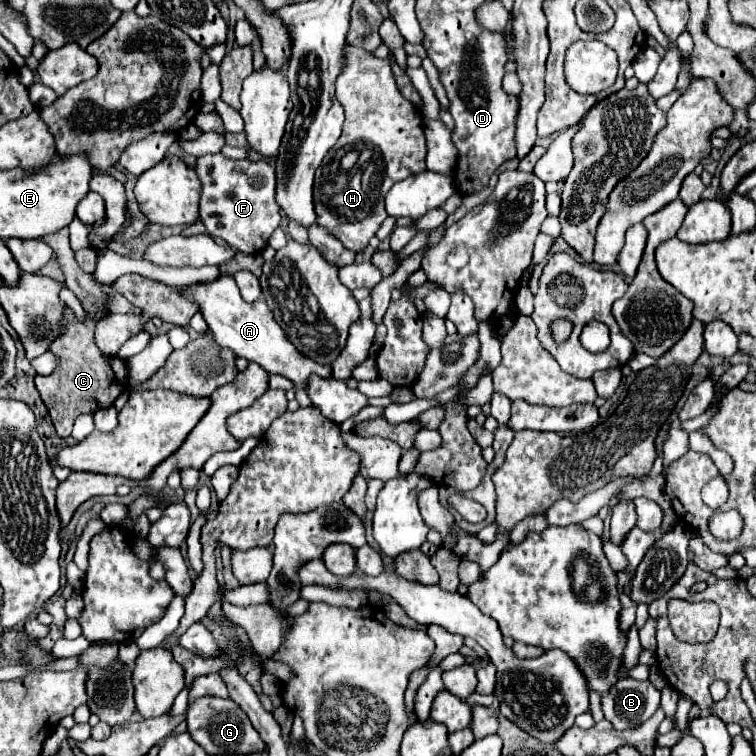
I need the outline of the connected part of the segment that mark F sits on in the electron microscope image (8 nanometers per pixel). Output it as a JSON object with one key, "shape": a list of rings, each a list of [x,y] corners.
{"shape":[[[206,154],[196,158],[194,170],[202,180],[200,220],[208,232],[212,236],[224,238],[240,252],[262,252],[282,218],[276,202],[274,162],[248,158],[232,160],[222,154]]]}

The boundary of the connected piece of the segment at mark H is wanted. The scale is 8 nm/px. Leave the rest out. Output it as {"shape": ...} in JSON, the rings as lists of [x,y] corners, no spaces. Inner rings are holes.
{"shape":[[[346,48],[346,68],[336,80],[336,98],[344,106],[346,130],[316,172],[314,208],[318,224],[326,226],[348,250],[362,252],[386,218],[384,194],[396,182],[426,170],[426,138],[422,116],[400,94],[390,64],[362,48]],[[348,154],[358,156],[354,166],[342,166],[342,156]]]}

